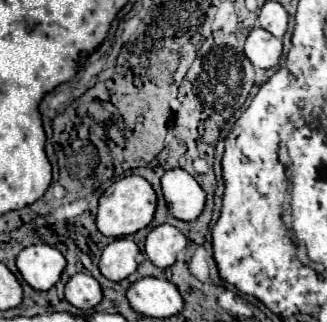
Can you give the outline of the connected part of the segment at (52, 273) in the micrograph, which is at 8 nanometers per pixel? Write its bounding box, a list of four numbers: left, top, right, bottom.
[16,244,66,290]

